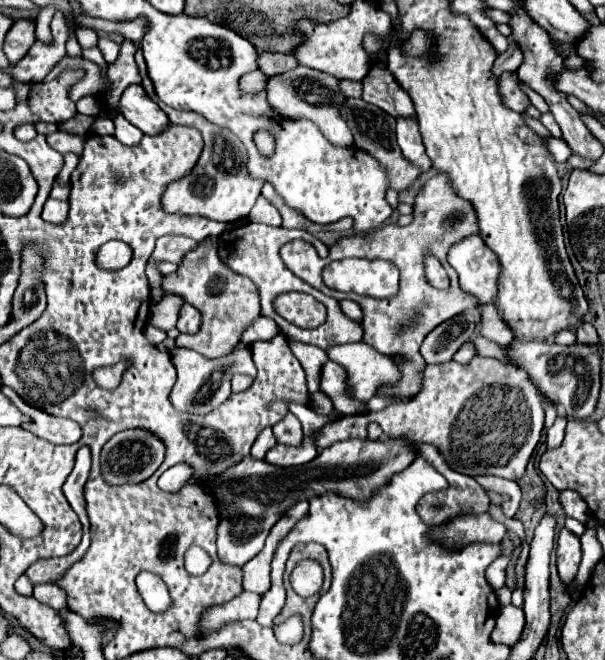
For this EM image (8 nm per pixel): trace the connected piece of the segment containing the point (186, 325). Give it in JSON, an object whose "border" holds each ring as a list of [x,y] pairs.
{"border":[[[183,304],[181,310],[179,310],[179,320],[177,320],[177,330],[179,332],[187,332],[187,334],[193,334],[199,330],[199,324],[201,324],[201,314],[195,306],[191,304]]]}

